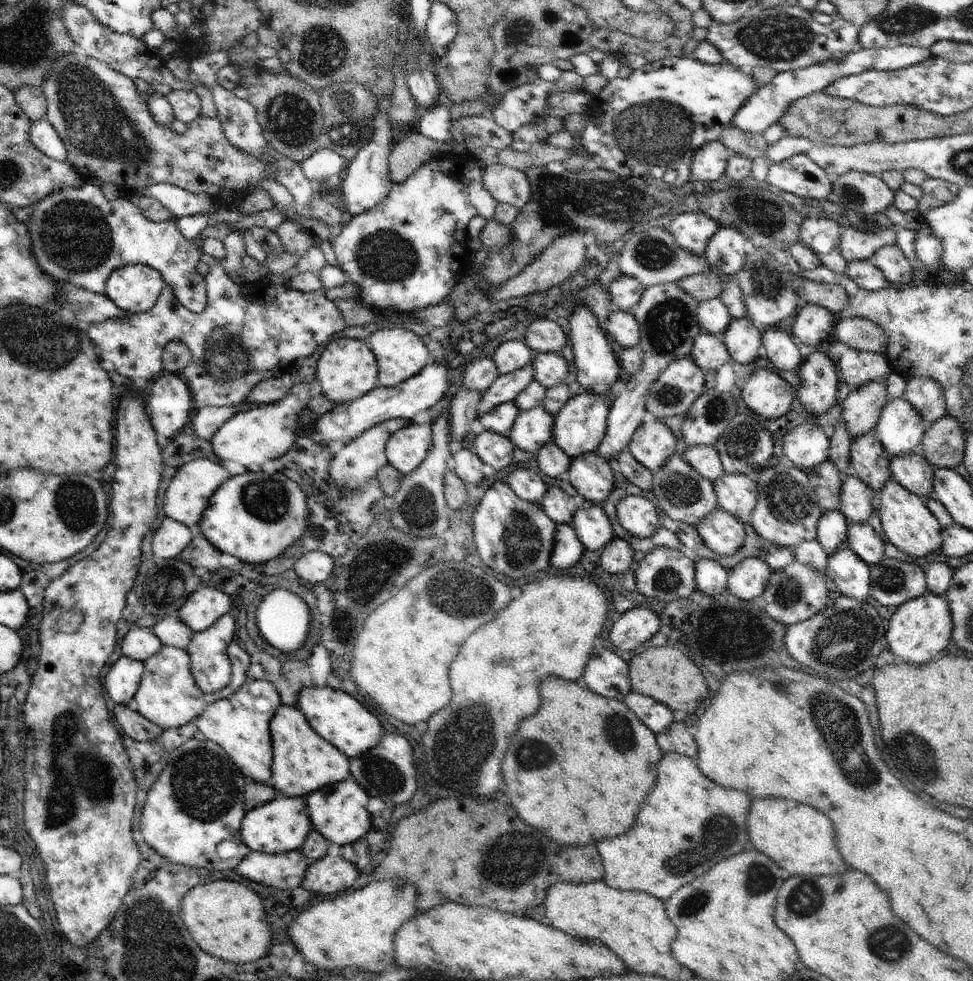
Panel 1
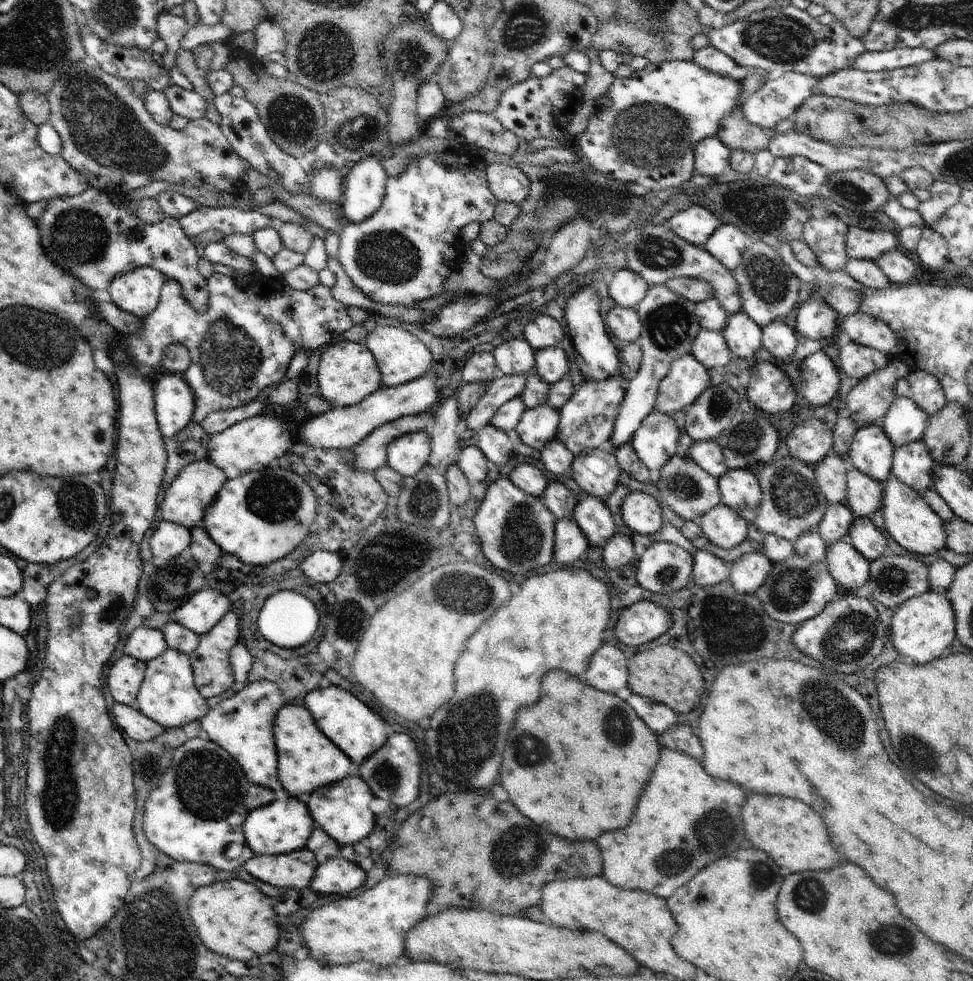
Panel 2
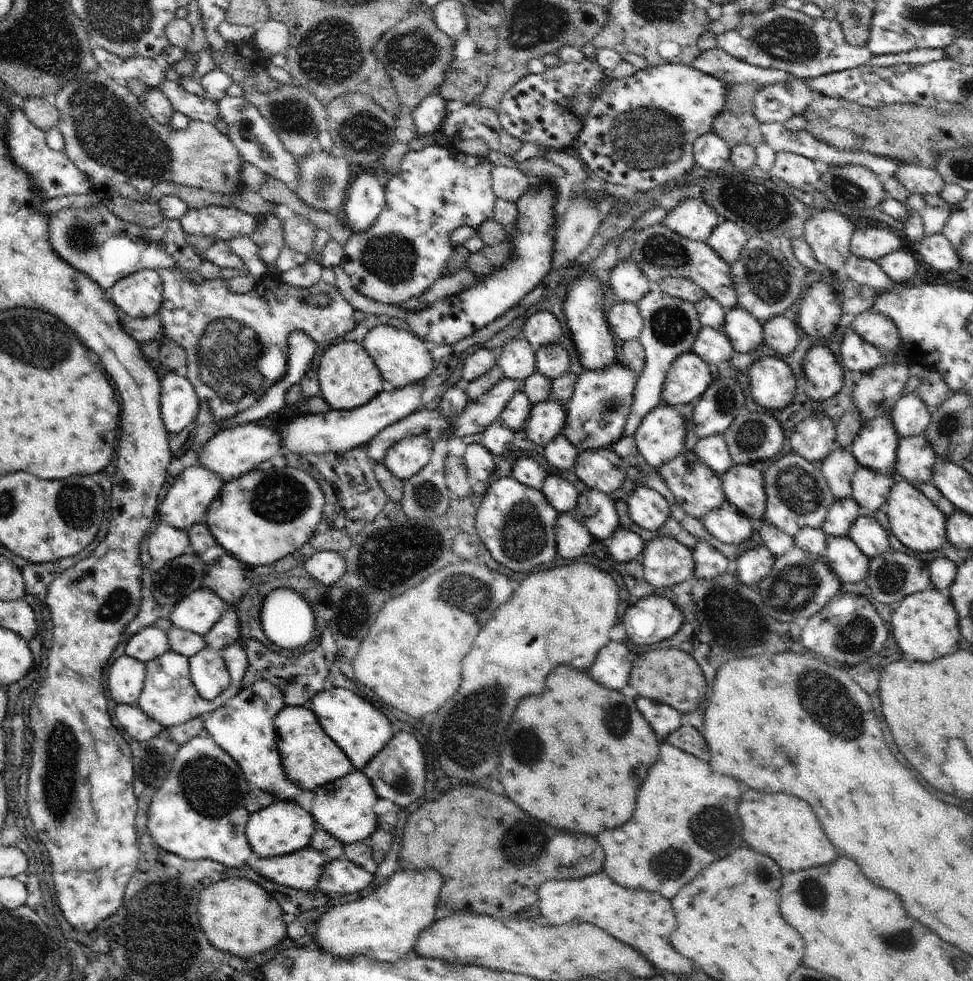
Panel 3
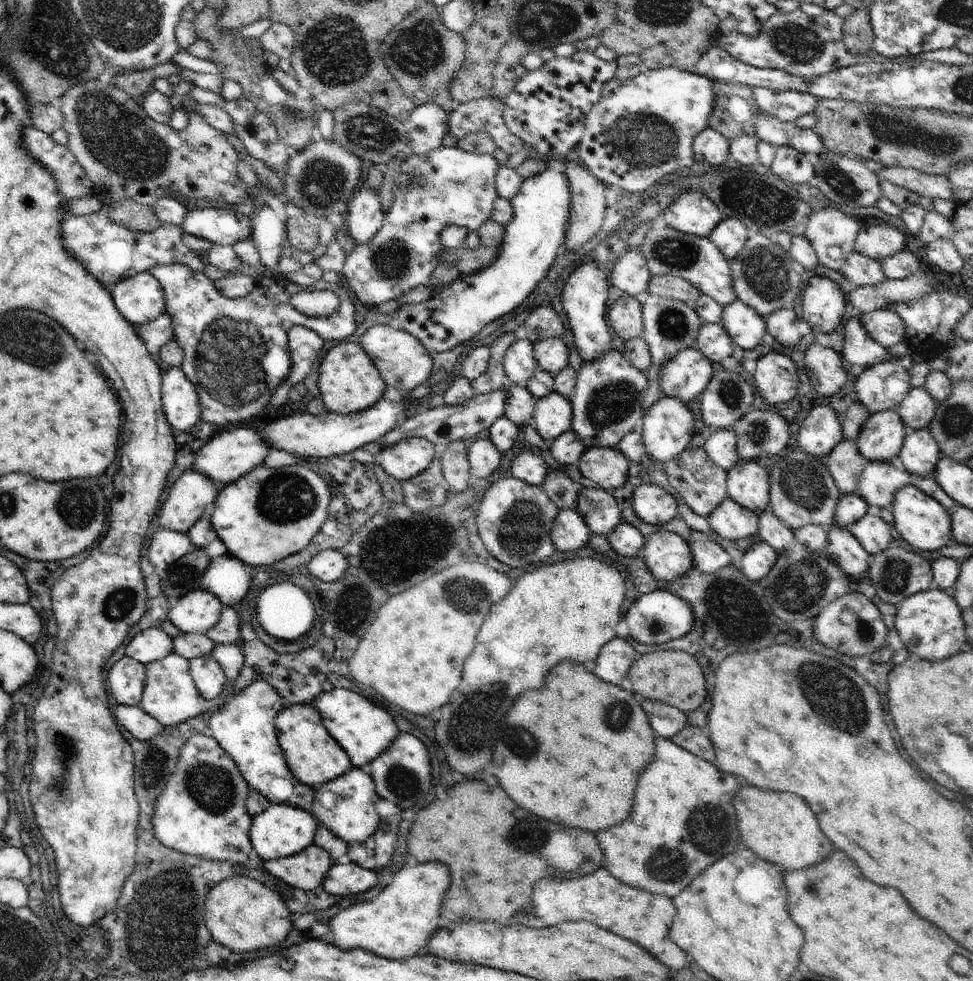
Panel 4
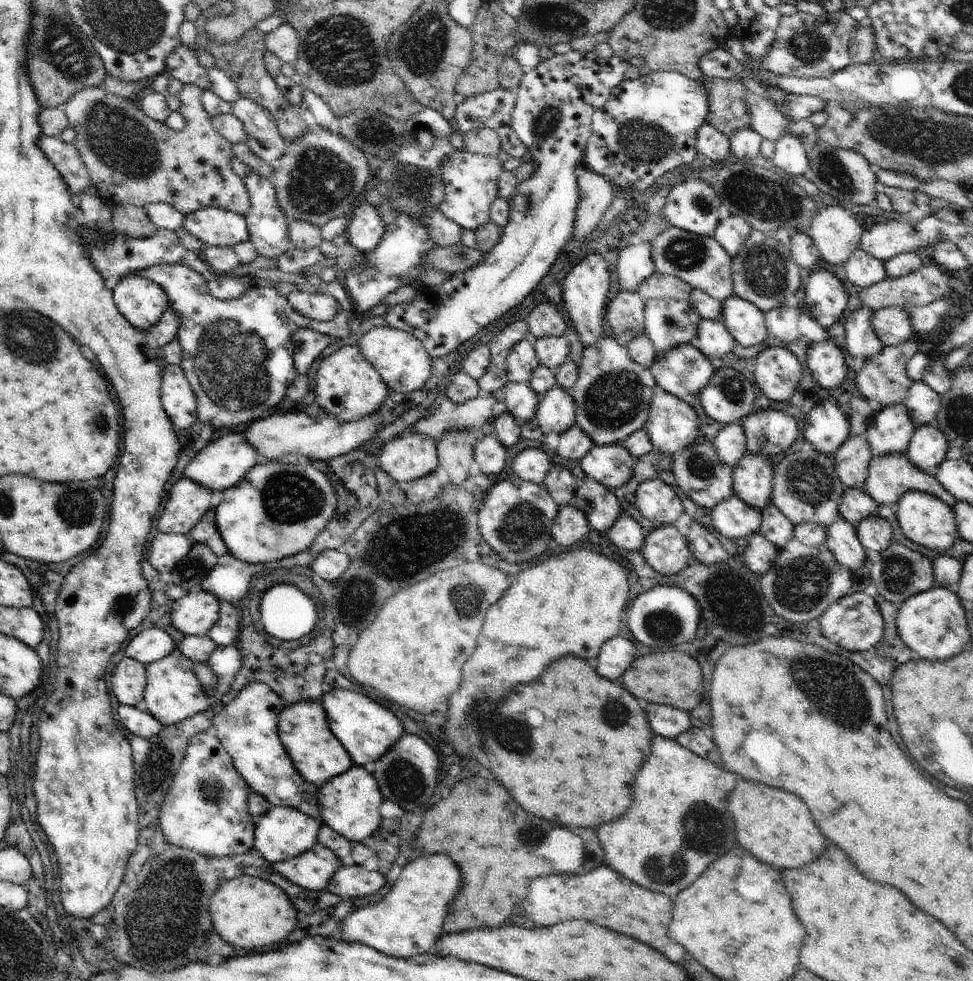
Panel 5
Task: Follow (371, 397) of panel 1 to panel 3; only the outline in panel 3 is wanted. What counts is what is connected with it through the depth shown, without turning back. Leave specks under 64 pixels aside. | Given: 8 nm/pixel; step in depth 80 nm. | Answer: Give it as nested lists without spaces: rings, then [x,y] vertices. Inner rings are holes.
[[[422,382],[408,385],[391,392],[380,391],[368,404],[352,410],[335,411],[321,415],[302,416],[296,418],[278,429],[283,450],[288,449],[299,455],[312,453],[344,454],[358,446],[367,445],[377,434],[386,427],[396,424],[399,420],[416,412],[422,402]]]

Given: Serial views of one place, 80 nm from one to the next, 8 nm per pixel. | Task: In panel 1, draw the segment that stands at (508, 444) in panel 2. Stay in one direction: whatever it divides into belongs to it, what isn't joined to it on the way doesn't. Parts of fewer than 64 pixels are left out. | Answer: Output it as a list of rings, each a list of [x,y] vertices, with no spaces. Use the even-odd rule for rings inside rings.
[[[485,430],[474,440],[472,452],[500,472],[514,462],[512,452],[514,452],[515,447],[508,436]]]

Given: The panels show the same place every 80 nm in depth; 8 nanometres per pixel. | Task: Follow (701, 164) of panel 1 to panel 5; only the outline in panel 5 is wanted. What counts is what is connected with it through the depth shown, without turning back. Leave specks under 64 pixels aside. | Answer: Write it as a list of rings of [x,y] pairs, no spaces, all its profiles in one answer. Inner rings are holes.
[[[708,121],[698,129],[696,135],[698,157],[706,157],[714,160],[714,162],[720,162],[720,160],[732,156],[730,147],[730,137],[720,132],[720,130],[712,126]]]

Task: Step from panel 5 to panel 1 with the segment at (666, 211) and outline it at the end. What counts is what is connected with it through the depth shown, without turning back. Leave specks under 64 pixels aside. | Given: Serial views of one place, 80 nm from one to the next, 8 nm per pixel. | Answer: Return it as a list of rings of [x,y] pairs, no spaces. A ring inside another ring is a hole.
[[[700,210],[672,215],[666,228],[682,248],[697,255],[705,254],[707,244],[719,229],[716,220]]]

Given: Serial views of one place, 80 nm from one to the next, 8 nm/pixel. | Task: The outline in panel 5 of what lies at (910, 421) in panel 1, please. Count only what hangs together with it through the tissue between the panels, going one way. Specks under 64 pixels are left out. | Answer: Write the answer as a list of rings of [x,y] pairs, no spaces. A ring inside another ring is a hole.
[[[923,380],[911,384],[903,401],[917,428],[928,423],[933,424],[942,406],[941,395]]]

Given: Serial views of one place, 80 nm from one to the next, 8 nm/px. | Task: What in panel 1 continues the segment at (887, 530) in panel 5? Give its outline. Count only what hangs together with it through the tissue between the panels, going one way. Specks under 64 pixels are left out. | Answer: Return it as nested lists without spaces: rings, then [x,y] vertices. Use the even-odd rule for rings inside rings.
[[[852,523],[847,530],[845,545],[870,566],[885,557],[886,541],[868,523]]]

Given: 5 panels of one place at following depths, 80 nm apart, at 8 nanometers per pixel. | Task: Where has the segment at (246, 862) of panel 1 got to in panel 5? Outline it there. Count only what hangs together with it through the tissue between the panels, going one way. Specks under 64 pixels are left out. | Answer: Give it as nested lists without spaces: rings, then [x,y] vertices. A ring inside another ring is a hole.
[[[317,842],[314,848],[308,849],[304,854],[271,864],[271,868],[309,892],[322,892],[336,871],[343,866],[340,860],[326,845]]]

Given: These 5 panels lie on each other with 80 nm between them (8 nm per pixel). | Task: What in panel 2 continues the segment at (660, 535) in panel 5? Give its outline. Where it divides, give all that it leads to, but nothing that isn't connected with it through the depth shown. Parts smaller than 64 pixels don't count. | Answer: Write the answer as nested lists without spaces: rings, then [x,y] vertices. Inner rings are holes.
[[[656,541],[641,549],[637,564],[637,583],[643,589],[661,595],[684,588],[693,572],[693,556],[665,541]]]

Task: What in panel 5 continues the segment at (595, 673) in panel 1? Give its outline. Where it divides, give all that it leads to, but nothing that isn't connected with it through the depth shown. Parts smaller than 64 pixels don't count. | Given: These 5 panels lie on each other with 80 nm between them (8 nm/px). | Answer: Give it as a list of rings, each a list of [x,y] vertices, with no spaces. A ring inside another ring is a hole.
[[[616,635],[608,640],[608,644],[604,644],[604,648],[600,650],[596,670],[600,676],[608,680],[616,680],[623,676],[637,658],[638,651],[632,641]]]

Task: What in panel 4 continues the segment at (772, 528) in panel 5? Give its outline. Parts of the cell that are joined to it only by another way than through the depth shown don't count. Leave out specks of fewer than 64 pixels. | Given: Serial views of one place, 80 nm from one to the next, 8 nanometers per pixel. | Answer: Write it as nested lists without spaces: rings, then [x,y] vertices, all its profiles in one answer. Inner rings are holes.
[[[770,506],[766,507],[759,516],[758,536],[762,541],[775,548],[778,554],[795,541],[793,530],[777,518]]]

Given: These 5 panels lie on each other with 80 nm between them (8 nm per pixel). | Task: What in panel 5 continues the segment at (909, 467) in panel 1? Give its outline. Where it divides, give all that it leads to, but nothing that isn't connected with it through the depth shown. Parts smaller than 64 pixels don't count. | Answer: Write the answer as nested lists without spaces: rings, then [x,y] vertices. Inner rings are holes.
[[[931,423],[919,426],[912,435],[906,454],[909,461],[924,471],[934,471],[946,458],[952,456],[946,435]]]

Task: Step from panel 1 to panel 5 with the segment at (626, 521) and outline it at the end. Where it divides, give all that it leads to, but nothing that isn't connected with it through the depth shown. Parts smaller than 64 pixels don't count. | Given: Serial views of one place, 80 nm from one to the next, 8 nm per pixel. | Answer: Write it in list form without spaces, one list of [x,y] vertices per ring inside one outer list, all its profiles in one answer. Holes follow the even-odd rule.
[[[648,479],[637,486],[635,503],[656,527],[673,525],[684,512],[682,500],[664,480]]]

